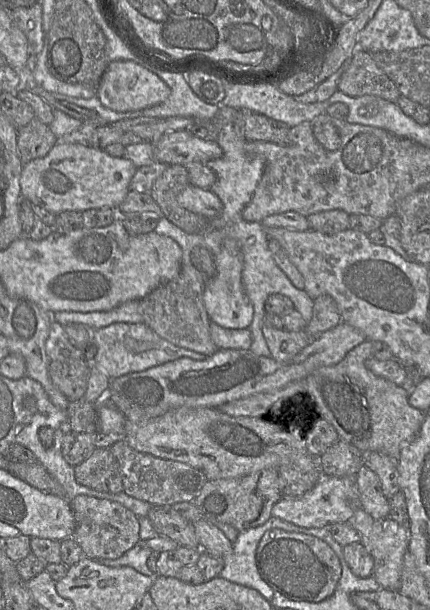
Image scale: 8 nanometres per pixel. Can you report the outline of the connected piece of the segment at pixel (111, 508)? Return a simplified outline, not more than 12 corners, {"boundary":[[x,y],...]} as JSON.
{"boundary":[[87,495],[70,501],[72,538],[90,559],[140,542],[138,516]]}

